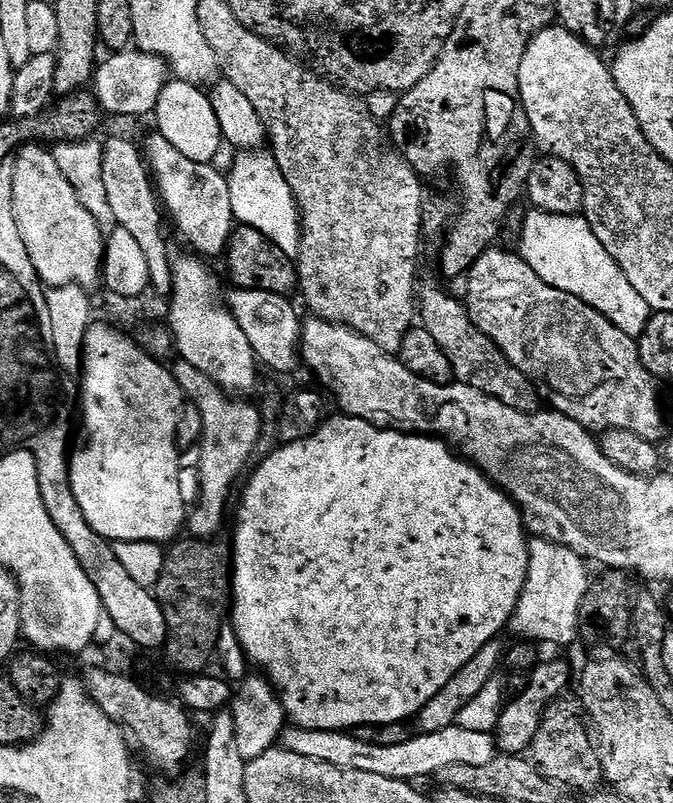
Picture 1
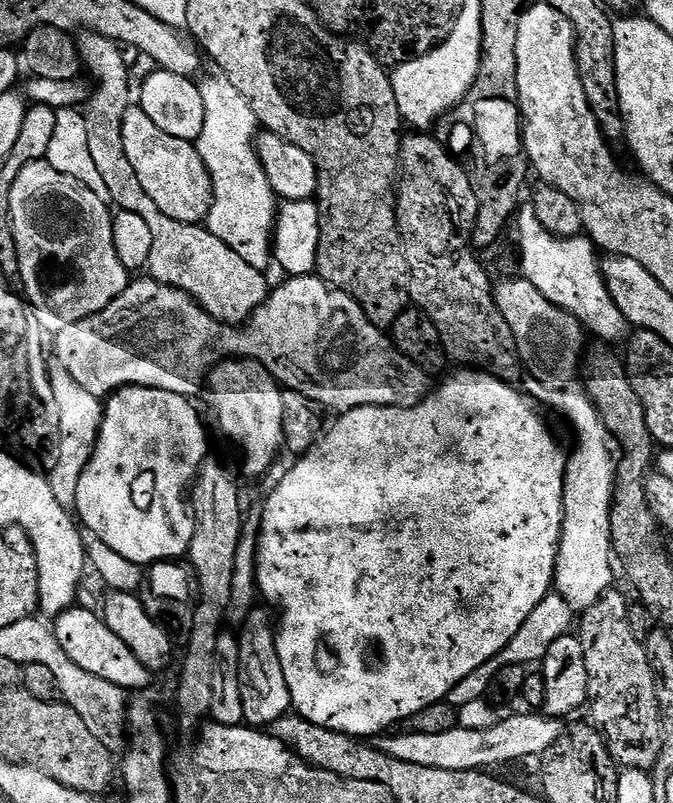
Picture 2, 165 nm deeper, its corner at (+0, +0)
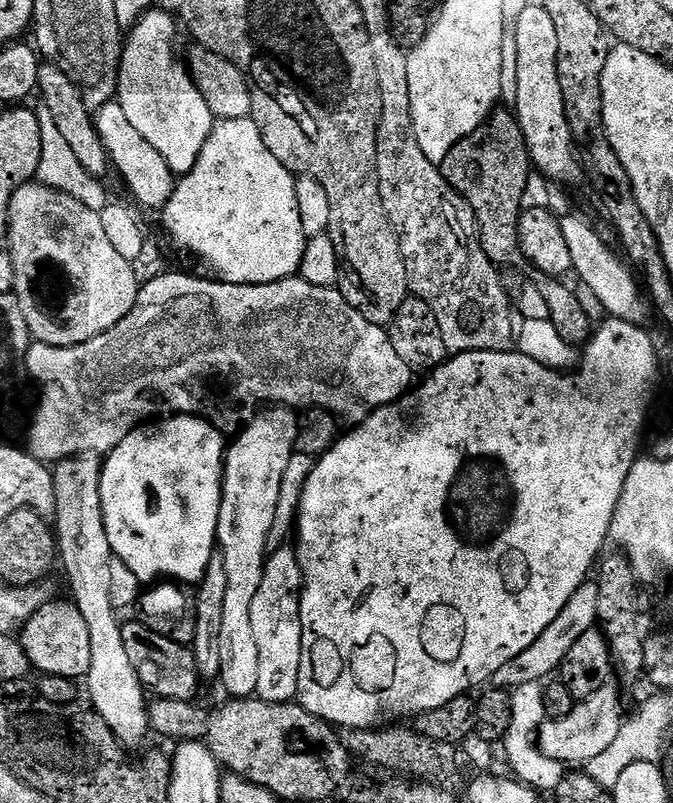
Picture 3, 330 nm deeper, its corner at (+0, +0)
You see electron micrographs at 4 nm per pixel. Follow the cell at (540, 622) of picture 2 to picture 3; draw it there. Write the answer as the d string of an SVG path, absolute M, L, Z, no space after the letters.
M585 582L582 586L578 586L578 590L574 590L574 598L570 598L570 602L562 606L562 614L558 614L558 618L554 618L554 622L546 626L542 634L538 634L538 642L522 650L518 658L510 658L510 662L506 662L506 666L502 666L502 670L498 670L498 674L492 676L491 687L513 690L526 683L540 684L555 677L566 654L570 654L571 648L574 647L574 642L578 642L578 638L582 638L586 630L597 627L600 618L598 598L598 586L595 582Z

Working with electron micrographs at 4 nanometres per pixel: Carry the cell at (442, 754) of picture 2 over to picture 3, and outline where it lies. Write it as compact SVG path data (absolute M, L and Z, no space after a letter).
M610 682L602 686L598 694L590 694L590 698L577 702L566 718L546 719L539 728L538 745L542 754L556 759L562 765L587 766L614 743L614 738L618 738L621 723L620 692L615 688L615 683Z

